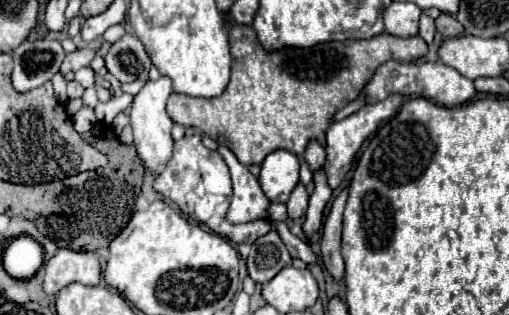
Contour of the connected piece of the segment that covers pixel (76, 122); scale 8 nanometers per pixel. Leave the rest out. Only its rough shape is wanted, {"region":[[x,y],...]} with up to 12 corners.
{"region":[[89,107],[73,115],[73,127],[81,135],[97,123]]}

